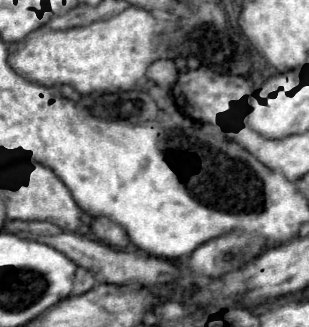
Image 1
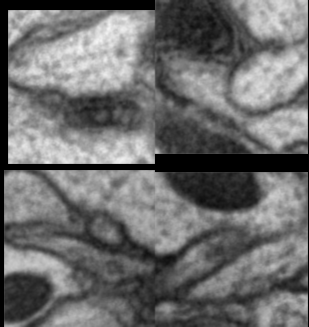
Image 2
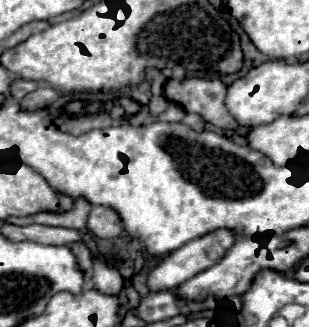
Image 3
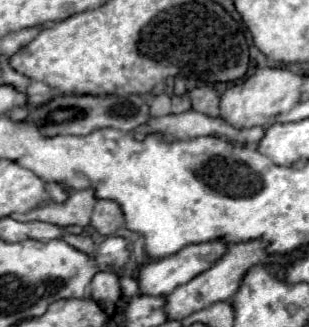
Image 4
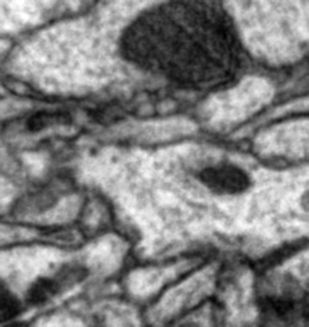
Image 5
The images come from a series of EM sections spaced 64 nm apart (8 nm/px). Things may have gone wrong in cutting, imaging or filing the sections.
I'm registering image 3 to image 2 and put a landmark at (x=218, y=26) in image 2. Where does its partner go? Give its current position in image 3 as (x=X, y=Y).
(x=219, y=36)

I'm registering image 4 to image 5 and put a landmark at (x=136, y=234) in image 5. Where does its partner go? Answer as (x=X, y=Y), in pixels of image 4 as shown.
(x=149, y=233)

